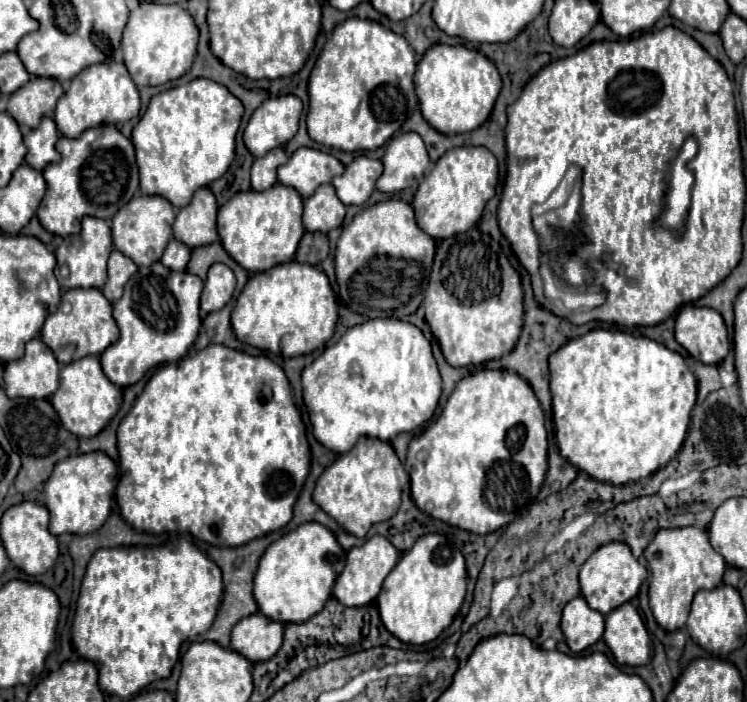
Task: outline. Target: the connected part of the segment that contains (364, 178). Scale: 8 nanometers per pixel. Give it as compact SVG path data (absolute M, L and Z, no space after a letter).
M355 157L345 173L333 179L333 187L343 205L363 205L375 189L375 181L379 179L383 167L381 161L369 157Z

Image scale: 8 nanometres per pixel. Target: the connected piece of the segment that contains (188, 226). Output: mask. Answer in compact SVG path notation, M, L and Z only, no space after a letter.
M207 187L197 189L191 203L177 213L177 219L173 223L173 235L177 241L185 243L191 249L211 245L219 239L215 217L217 201L213 193Z

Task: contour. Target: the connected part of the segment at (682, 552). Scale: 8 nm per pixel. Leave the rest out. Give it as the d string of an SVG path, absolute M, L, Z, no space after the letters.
M699 527L659 529L649 547L645 549L645 559L651 569L649 605L655 621L665 631L681 629L689 617L693 595L701 589L719 587L727 569L725 559L709 545L707 531Z

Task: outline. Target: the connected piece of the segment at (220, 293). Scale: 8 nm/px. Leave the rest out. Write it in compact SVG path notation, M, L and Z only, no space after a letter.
M223 263L211 265L203 295L201 295L201 313L207 315L207 313L223 309L231 301L233 291L235 291L233 271Z

